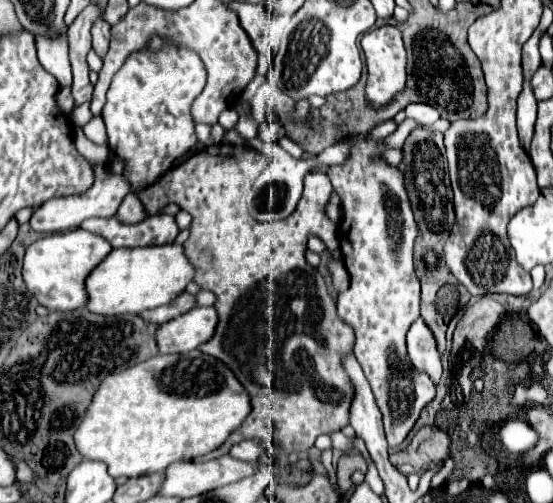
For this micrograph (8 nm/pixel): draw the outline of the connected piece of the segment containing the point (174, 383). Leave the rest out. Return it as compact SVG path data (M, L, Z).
M202 351L180 355L156 355L118 375L110 375L100 383L74 441L86 459L104 461L112 477L140 477L164 471L174 461L190 461L218 449L250 415L250 395L234 373L216 357Z

